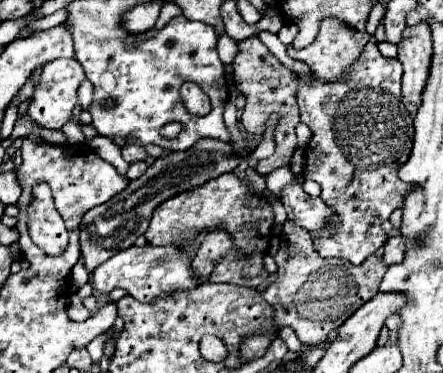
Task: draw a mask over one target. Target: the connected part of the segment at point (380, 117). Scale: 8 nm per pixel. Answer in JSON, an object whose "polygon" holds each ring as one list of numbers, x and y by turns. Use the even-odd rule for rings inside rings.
{"polygon":[[369,41,359,59,337,81,325,83,313,73,309,81,297,77,301,121,313,133,305,149,303,175,321,185,321,199,341,217,337,231,313,237,321,257,337,257,361,265,389,239,381,227,383,221,415,191,397,175,413,147,413,119,401,101,401,75,399,59,383,57,377,43]]}

